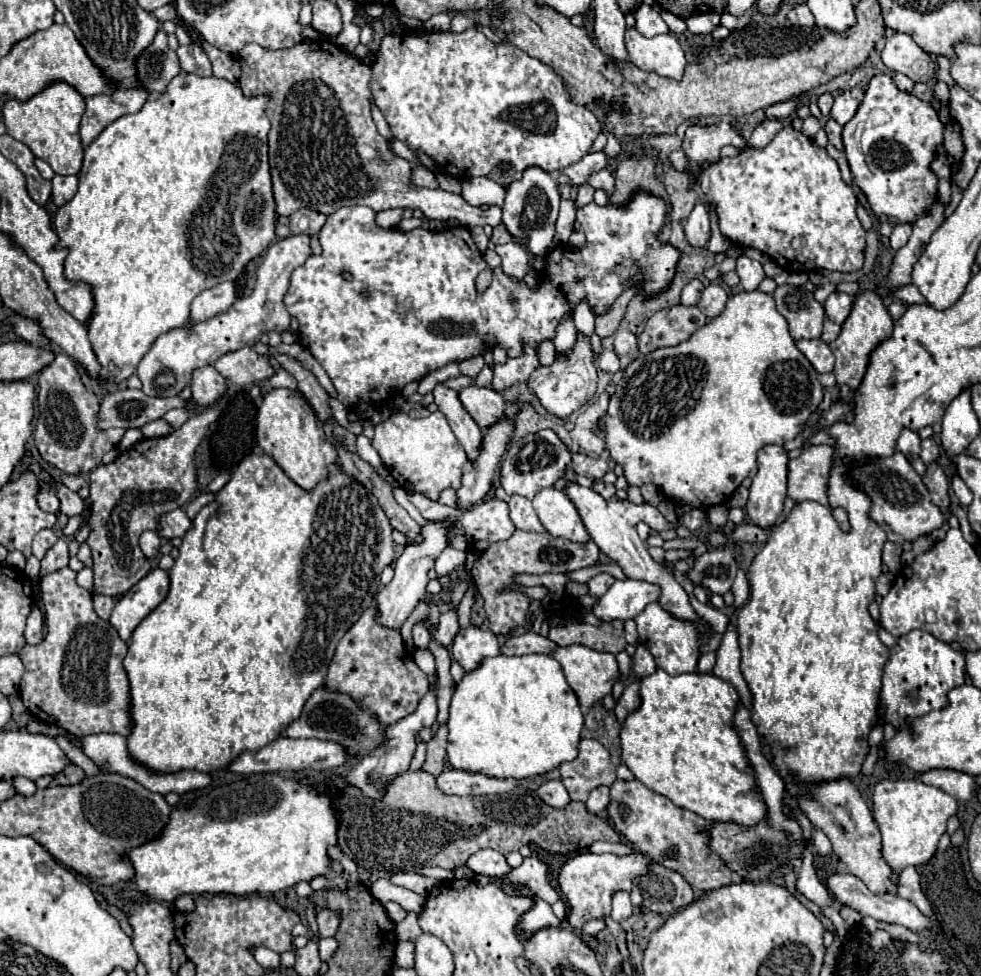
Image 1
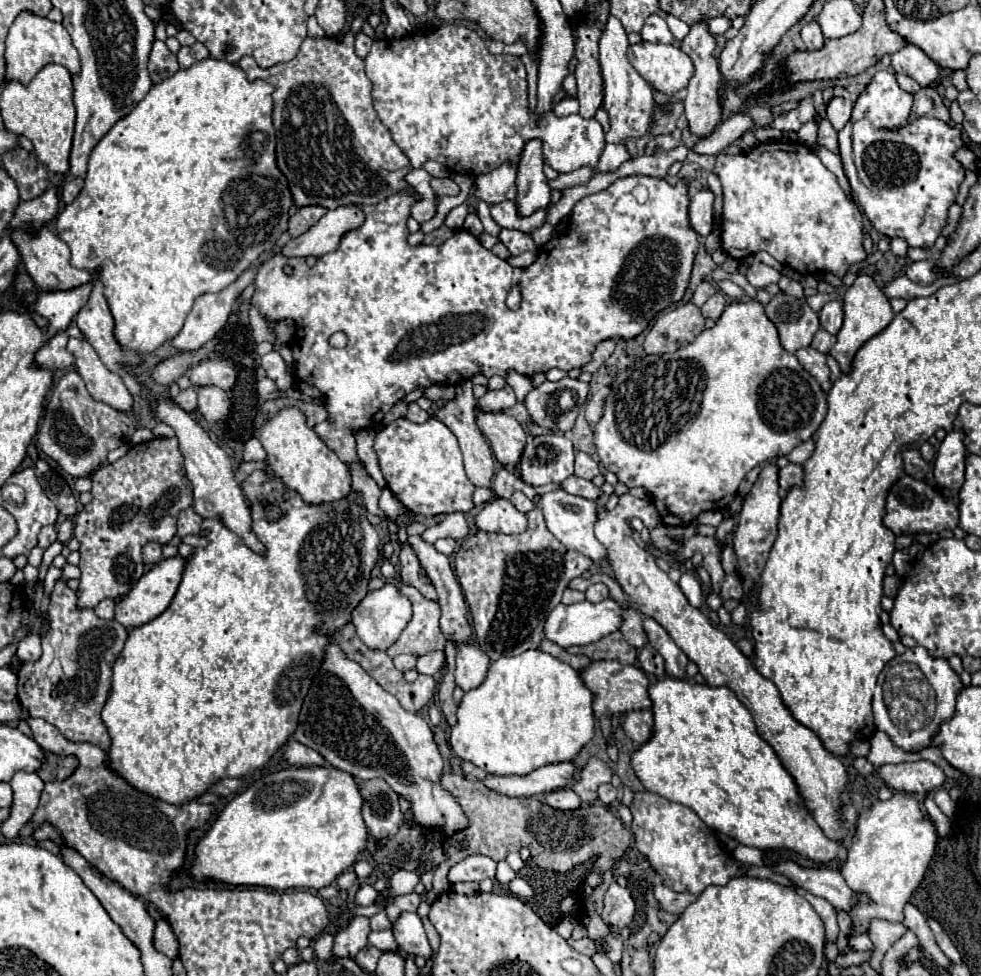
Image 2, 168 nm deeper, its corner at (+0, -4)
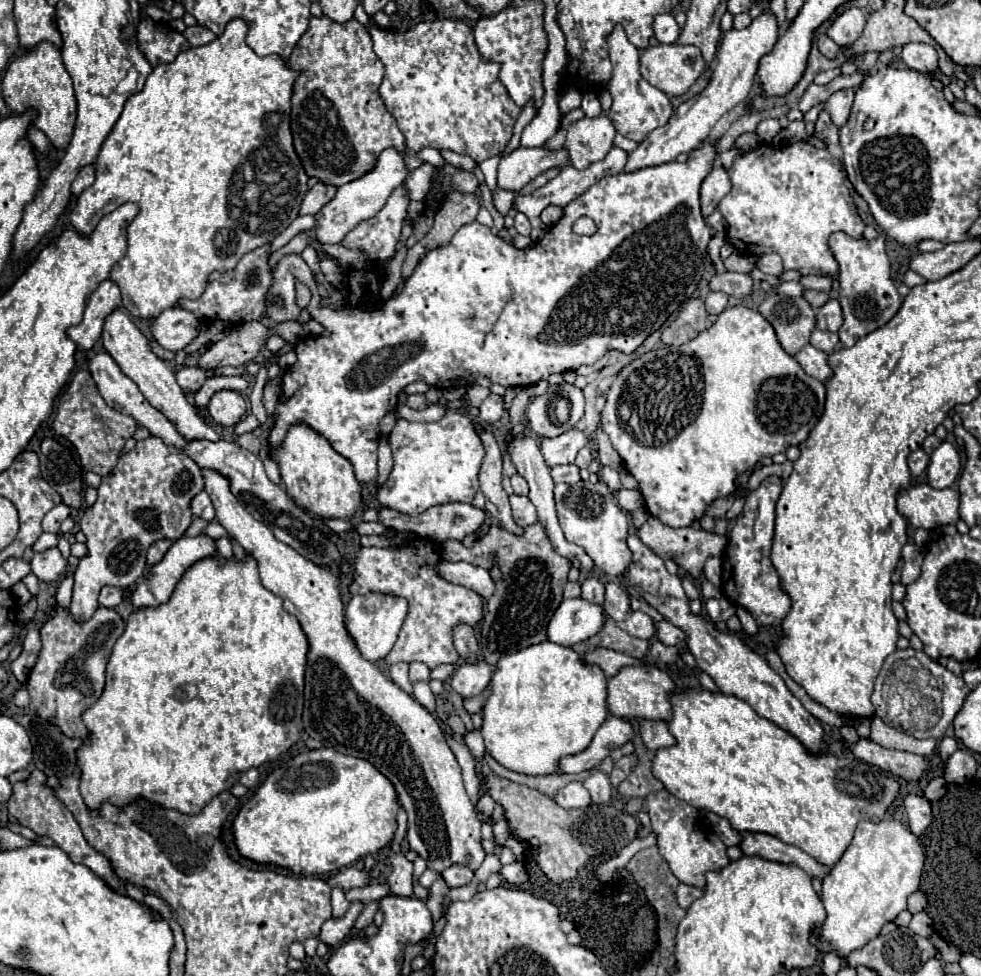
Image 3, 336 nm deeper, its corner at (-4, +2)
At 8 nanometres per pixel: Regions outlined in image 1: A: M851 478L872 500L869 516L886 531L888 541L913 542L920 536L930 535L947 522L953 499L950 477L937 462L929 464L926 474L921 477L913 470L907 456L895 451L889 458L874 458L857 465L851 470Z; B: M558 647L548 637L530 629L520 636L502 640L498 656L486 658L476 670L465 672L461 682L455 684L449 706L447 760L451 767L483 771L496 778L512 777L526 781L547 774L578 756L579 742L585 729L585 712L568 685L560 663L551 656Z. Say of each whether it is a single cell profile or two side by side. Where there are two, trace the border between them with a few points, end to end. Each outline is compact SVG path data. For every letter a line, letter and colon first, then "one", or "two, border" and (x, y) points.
A: two, border (922, 477), (921, 480), (927, 487), (931, 501), (947, 514)
B: two, border (501, 653), (505, 655), (548, 653), (550, 655)

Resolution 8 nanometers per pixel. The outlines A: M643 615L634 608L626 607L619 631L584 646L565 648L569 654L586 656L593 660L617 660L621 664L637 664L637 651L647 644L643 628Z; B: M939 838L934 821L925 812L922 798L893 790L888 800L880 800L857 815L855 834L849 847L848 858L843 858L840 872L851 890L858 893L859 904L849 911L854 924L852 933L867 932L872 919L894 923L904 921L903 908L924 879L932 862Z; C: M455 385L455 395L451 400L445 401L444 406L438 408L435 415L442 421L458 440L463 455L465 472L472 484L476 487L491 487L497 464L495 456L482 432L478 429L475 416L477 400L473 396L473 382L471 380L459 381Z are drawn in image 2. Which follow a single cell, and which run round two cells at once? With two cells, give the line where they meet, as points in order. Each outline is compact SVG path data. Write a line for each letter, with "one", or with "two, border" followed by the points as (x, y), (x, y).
A: two, border (619, 631), (631, 645), (638, 649)
B: one
C: one

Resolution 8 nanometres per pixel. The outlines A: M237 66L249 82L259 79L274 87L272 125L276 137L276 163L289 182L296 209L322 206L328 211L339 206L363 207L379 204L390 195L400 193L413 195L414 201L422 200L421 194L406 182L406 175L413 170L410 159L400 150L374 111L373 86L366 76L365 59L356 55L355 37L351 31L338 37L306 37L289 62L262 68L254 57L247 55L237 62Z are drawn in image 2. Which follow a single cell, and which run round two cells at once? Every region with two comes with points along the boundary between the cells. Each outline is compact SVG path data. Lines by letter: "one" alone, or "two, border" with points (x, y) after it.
A: one

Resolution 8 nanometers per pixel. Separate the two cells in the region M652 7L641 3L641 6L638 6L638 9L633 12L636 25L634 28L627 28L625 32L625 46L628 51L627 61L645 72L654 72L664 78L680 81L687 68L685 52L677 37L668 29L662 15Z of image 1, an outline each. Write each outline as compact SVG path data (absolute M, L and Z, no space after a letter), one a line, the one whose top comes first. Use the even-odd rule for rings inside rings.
M641 3L641 6L638 6L638 9L633 12L634 18L636 18L636 30L647 38L671 33L662 15L652 7Z
M627 28L625 46L627 61L645 72L680 81L687 68L685 52L673 33L647 38L636 28Z

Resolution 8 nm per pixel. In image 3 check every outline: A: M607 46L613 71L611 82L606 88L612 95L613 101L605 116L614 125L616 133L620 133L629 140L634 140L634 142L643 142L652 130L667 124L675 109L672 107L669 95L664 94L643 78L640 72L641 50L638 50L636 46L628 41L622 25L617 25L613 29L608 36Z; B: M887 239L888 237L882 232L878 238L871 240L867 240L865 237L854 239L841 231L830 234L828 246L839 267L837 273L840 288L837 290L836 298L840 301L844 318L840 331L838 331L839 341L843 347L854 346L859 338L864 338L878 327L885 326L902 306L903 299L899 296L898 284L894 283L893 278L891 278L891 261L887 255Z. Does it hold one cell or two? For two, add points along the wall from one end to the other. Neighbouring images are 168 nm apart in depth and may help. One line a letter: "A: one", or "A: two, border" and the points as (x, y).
A: one
B: one

